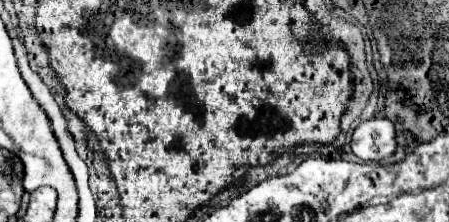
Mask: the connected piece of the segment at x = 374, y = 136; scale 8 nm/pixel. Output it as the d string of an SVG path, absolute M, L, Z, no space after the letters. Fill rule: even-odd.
M371 118L361 122L351 136L351 150L361 160L381 162L397 148L395 128L387 118Z

